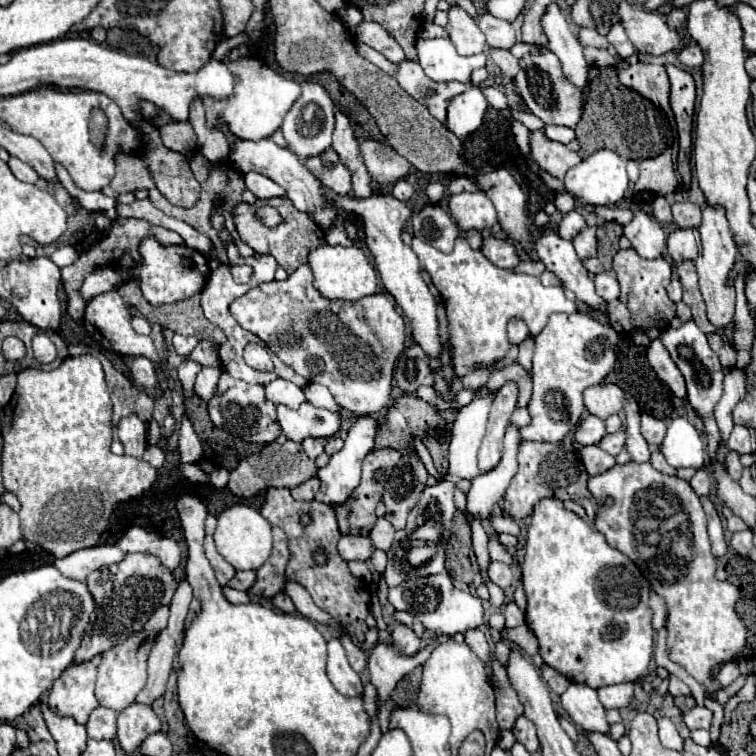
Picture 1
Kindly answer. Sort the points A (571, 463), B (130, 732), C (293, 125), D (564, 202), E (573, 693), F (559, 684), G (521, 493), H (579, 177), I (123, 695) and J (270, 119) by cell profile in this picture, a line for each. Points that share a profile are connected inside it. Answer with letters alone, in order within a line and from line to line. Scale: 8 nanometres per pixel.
A G
B
C
D
E
F
H
I
J

